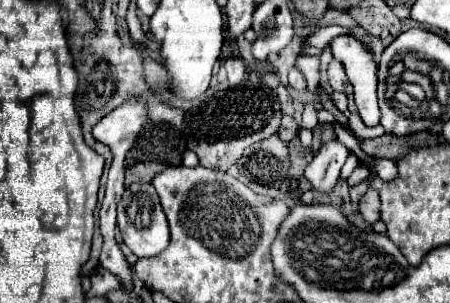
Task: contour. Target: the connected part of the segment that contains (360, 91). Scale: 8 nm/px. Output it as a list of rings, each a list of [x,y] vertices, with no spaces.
[[[342,34],[336,36],[330,42],[330,50],[334,58],[338,58],[348,74],[350,84],[354,86],[354,104],[362,116],[362,122],[366,126],[378,126],[380,124],[380,108],[378,108],[378,96],[376,96],[376,62],[374,54],[366,48],[364,42],[360,42],[356,36]]]

